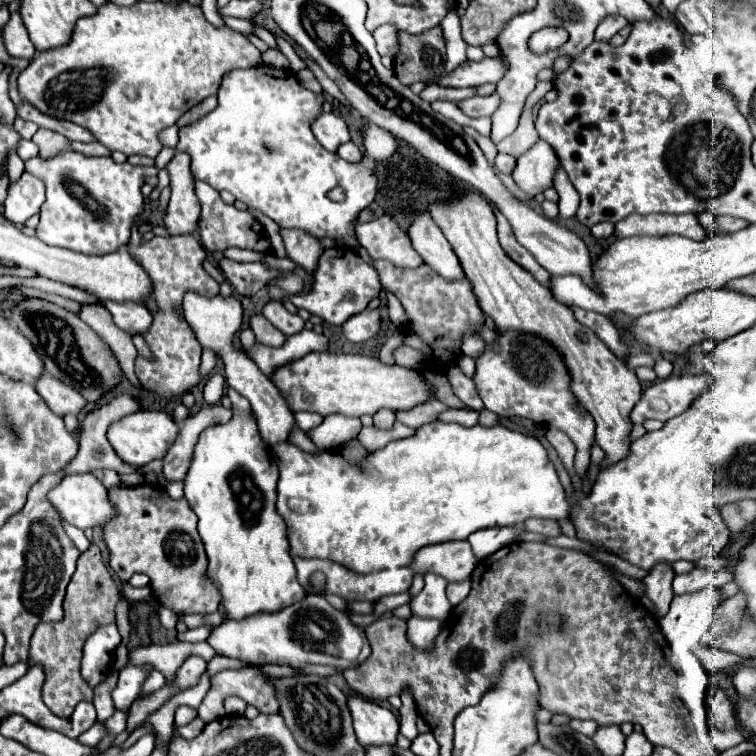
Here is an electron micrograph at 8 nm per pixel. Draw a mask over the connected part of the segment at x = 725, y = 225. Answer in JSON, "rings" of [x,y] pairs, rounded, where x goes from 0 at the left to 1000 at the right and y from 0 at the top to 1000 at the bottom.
{"rings":[[[948,286],[948,296],[951,296],[954,307],[975,307],[975,304],[983,304],[991,299],[985,291],[970,288],[970,286]]]}

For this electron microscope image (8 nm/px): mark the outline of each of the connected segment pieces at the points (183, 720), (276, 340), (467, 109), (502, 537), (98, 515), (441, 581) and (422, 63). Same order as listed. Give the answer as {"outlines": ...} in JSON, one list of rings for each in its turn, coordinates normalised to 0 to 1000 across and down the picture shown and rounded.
{"outlines":[[[[237,934],[237,937],[231,939],[231,958],[234,958],[234,960],[245,960],[245,958],[250,958],[258,947],[261,947],[261,939],[258,939],[258,937],[253,937],[253,934]]],[[[337,415],[332,421],[332,437],[337,442],[337,447],[345,452],[345,455],[353,455],[358,460],[369,460],[374,458],[374,452],[380,450],[377,442],[372,442],[361,429],[356,429],[348,415]]],[[[647,124],[647,127],[626,127],[620,132],[610,132],[604,135],[604,140],[618,151],[618,153],[652,153],[652,148],[660,143],[663,130],[660,124]]],[[[668,696],[668,698],[642,698],[634,704],[626,704],[620,709],[620,717],[626,722],[626,733],[639,741],[649,733],[655,733],[660,725],[684,717],[684,712],[692,706],[689,696]]],[[[94,627],[86,630],[67,651],[65,651],[67,667],[81,677],[83,688],[112,701],[112,698],[126,698],[126,696],[139,696],[142,688],[149,688],[155,683],[155,672],[144,661],[142,646],[123,630],[123,627]]],[[[562,759],[562,778],[544,794],[544,807],[549,815],[589,820],[597,810],[597,796],[589,788],[591,767],[578,759]]],[[[578,37],[557,45],[525,45],[528,69],[520,77],[520,95],[530,111],[560,108],[589,93],[586,85],[586,50]]]]}

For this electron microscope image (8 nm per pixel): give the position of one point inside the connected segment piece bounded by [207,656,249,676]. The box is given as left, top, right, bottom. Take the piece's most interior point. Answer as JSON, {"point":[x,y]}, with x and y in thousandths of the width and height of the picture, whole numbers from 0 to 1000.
{"point":[290,877]}

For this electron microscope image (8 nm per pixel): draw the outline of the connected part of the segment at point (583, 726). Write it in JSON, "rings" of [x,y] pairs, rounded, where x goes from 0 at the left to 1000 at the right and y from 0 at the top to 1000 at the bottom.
{"rings":[[[753,952],[753,963],[758,963],[761,968],[769,968],[774,974],[784,974],[790,958],[779,955],[779,952]]]}

